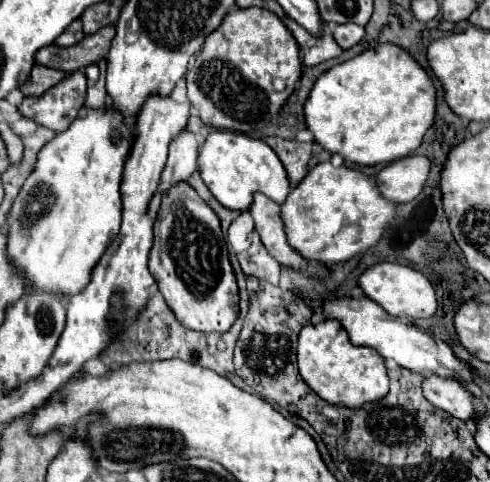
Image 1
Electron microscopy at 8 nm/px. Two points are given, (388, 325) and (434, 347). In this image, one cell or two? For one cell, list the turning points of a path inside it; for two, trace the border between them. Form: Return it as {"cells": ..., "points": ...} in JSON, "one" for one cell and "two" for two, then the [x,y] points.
{"cells":"one","points":[[411,336]]}

